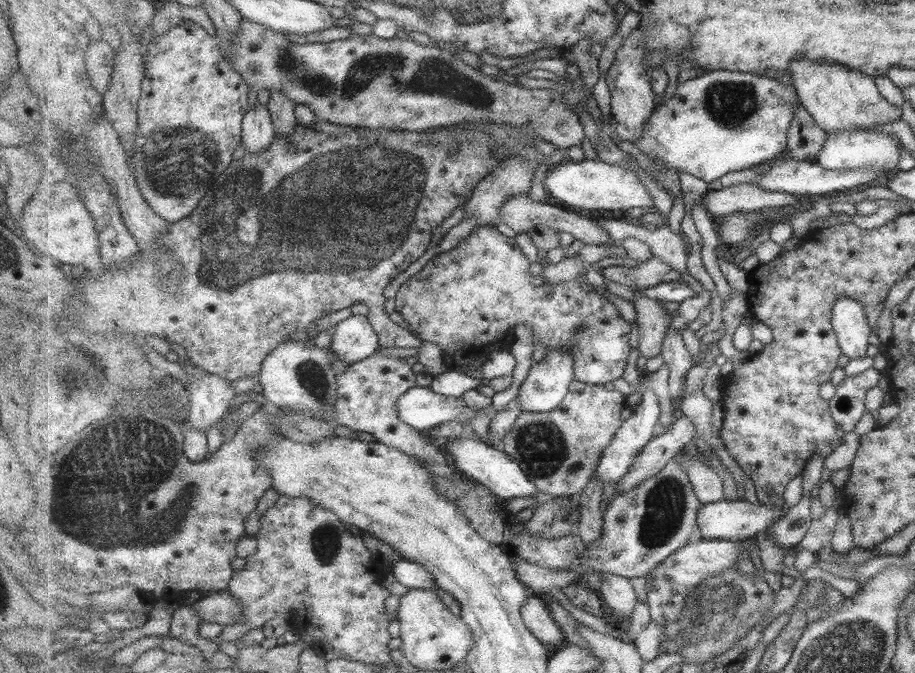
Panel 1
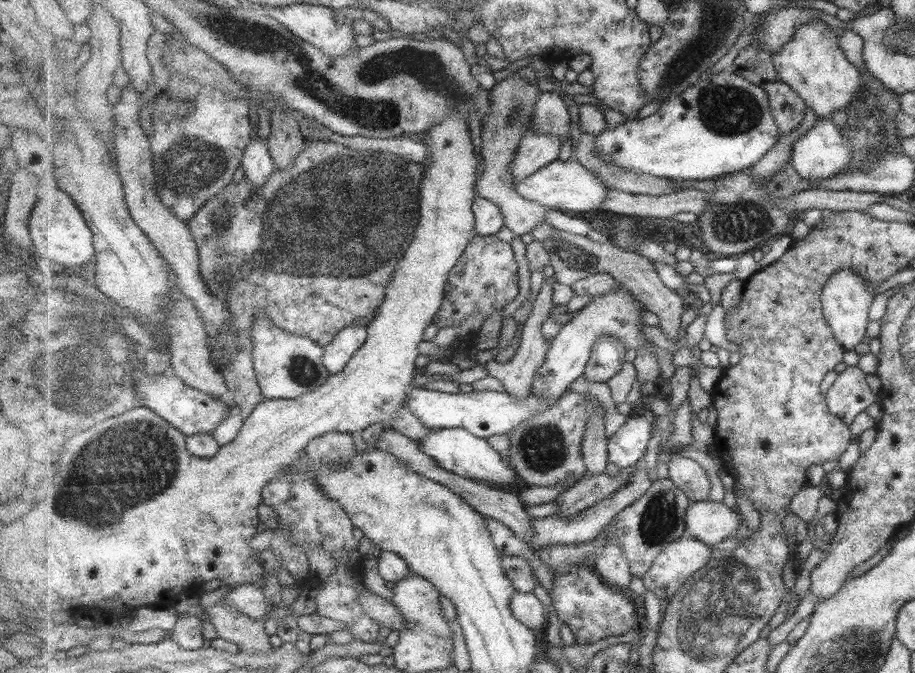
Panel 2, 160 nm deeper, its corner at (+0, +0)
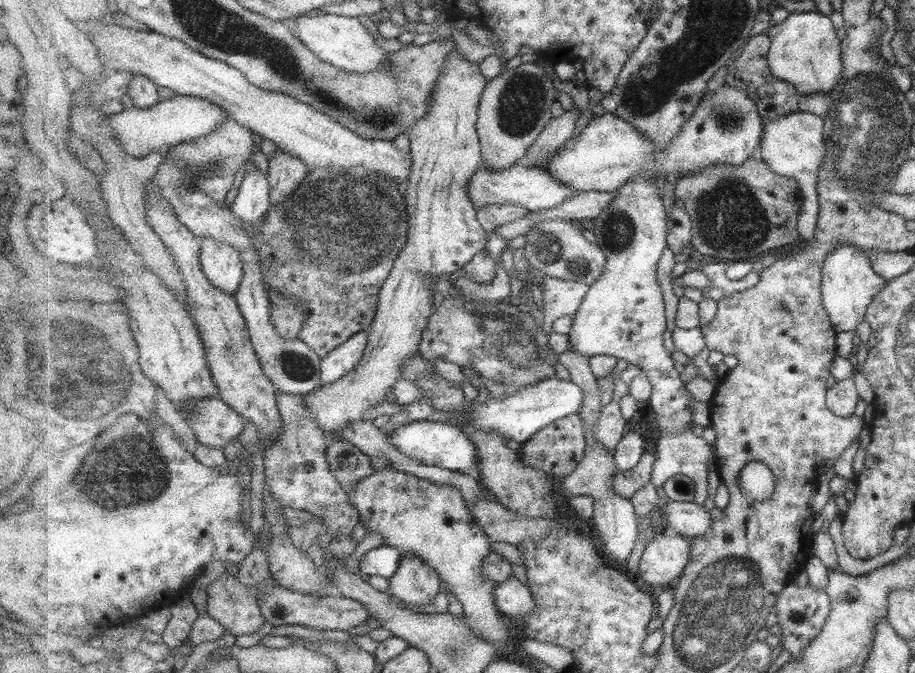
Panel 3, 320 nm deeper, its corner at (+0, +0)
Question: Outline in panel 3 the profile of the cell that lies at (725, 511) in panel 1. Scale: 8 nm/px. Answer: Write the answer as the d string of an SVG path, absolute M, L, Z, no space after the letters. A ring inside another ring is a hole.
M697 500L693 502L671 501L662 502L662 514L666 515L666 523L672 533L696 539L712 529L715 518L711 517L709 510L705 510Z

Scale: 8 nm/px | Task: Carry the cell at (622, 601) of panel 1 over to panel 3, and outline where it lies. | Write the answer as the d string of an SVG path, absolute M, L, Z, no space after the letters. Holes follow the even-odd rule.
M597 443L586 450L586 455L580 465L573 473L568 474L561 482L559 496L564 500L570 496L586 494L595 500L594 524L600 538L599 550L603 551L604 557L608 558L614 567L627 566L627 558L631 556L635 544L637 544L637 514L633 509L633 504L628 498L623 498L614 491L616 475L620 470L617 469L616 458L610 453L603 443Z

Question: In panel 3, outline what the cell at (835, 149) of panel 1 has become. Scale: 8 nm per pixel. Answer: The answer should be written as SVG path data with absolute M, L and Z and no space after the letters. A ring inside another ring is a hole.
M797 112L787 117L765 120L765 124L766 133L763 134L763 144L757 156L777 174L798 180L805 196L799 212L798 232L809 243L815 238L820 218L818 174L827 152L826 119L807 112Z

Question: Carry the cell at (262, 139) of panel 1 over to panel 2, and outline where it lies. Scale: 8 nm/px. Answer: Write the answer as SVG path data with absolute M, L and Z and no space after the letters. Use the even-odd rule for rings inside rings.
M255 138L247 146L242 158L242 168L252 188L262 188L269 177L276 171L276 164L271 156L268 140Z

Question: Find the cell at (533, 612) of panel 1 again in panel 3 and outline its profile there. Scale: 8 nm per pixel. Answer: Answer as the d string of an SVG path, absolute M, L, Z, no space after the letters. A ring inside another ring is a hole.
M517 578L499 583L495 588L494 601L502 614L513 618L529 616L537 608L530 588Z

